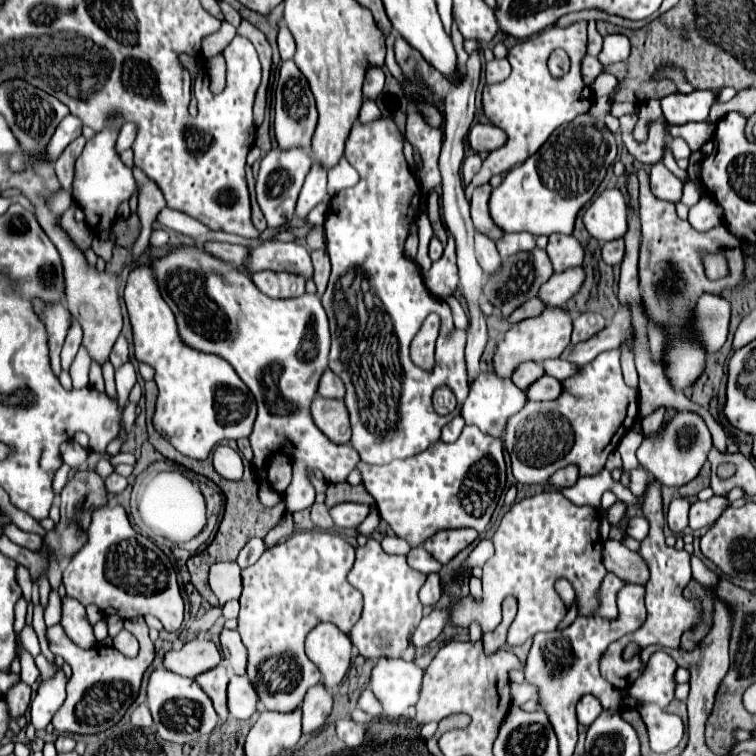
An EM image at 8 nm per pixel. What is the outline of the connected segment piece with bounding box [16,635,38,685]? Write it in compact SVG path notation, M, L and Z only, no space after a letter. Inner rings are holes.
M16 635L16 641L18 641L18 647L20 647L20 665L22 665L20 679L22 679L26 685L32 685L32 683L38 679L38 667L36 667L36 663L34 663L34 657L22 647L20 635Z

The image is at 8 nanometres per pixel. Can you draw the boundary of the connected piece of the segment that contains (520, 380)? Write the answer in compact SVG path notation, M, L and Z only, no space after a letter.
M526 361L526 363L520 363L514 373L512 373L512 383L520 389L526 389L532 381L536 381L536 377L542 377L544 375L544 369L540 369L538 363L532 363L532 361Z

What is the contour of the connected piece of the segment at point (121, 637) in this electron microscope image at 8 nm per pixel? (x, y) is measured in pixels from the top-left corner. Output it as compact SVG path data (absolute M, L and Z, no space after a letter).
M122 629L116 637L112 637L112 647L118 649L120 653L128 655L128 657L136 657L138 655L138 641L132 633L128 633L126 629Z

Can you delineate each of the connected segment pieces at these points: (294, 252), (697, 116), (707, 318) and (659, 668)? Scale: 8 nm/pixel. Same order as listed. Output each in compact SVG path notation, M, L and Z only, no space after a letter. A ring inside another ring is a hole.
M266 241L252 249L250 261L246 263L246 271L254 275L256 271L290 271L302 273L304 277L312 277L312 261L310 253L298 243L284 241Z
M694 91L690 95L672 93L664 97L662 115L668 125L686 125L690 121L704 121L708 119L708 111L714 105L714 91Z
M710 293L700 297L692 325L700 335L700 341L704 341L708 353L718 351L726 343L728 323L730 323L730 303L726 301L726 297L716 297Z
M656 651L644 673L634 681L634 685L630 687L630 697L638 699L642 703L642 707L638 709L646 727L648 727L648 735L650 735L650 747L656 751L656 753L666 753L670 749L674 749L682 735L684 735L684 723L678 715L670 715L664 711L664 707L674 699L674 689L676 689L676 683L674 683L674 671L676 671L676 661L672 661L672 657L664 651Z

